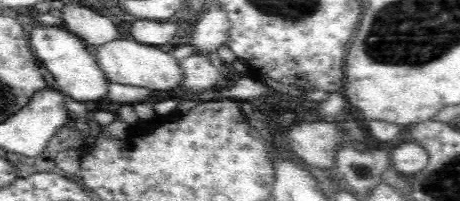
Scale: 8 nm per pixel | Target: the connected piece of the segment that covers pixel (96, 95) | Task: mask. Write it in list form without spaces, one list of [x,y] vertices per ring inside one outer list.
[[[42,23],[34,24],[30,32],[29,45],[64,94],[80,102],[108,97],[110,82],[95,59],[92,49],[66,26],[60,28],[60,26],[46,26]]]

